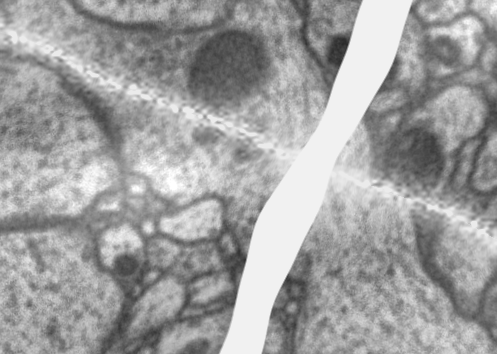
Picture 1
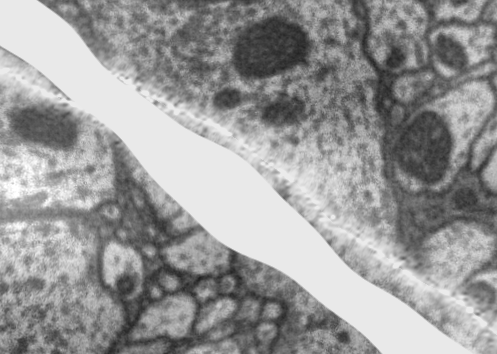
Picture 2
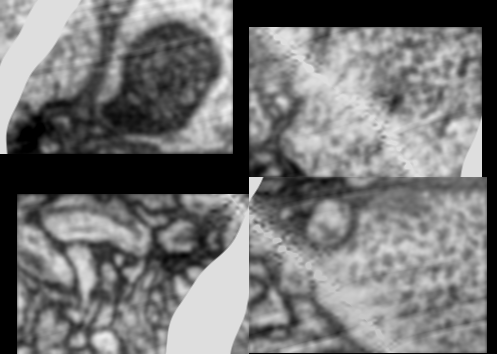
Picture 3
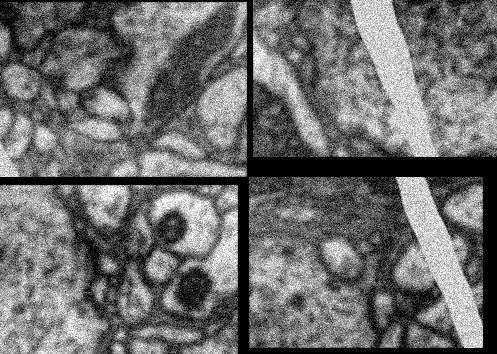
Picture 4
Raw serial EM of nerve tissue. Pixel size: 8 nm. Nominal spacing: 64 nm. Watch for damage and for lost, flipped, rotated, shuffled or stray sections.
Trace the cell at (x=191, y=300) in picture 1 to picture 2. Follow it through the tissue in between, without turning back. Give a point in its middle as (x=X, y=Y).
(x=213, y=314)

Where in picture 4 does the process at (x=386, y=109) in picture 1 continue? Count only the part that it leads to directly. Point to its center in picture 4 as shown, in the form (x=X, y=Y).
(x=160, y=266)

